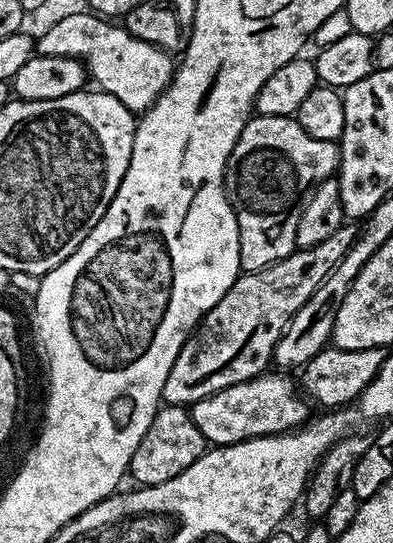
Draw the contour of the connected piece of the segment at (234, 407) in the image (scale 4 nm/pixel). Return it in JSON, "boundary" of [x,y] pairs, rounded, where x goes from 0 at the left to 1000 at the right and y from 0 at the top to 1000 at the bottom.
{"boundary":[[[672,687],[649,698],[583,709],[583,716],[562,716],[483,744],[486,773],[491,783],[501,783],[501,790],[511,790],[517,810],[552,823],[580,823],[667,801],[712,801],[718,794],[748,794],[753,786],[768,786],[784,777],[784,737],[756,718],[753,700],[748,705],[730,687],[690,689]]]}

